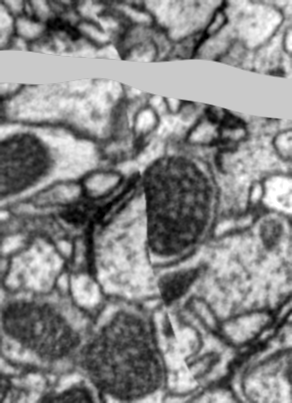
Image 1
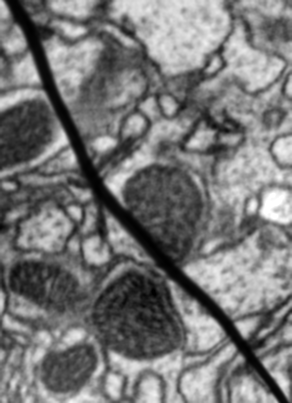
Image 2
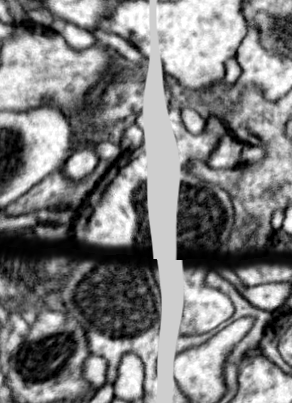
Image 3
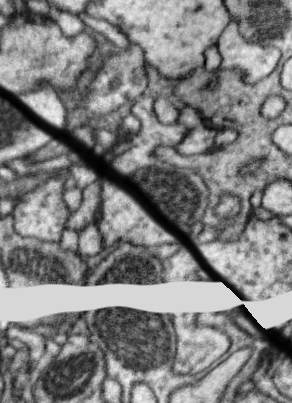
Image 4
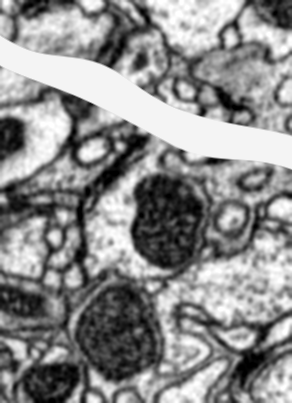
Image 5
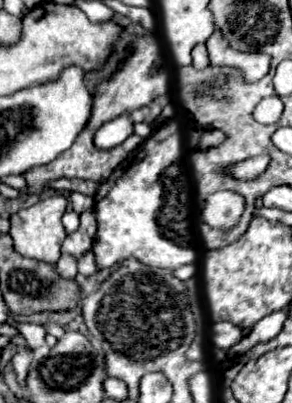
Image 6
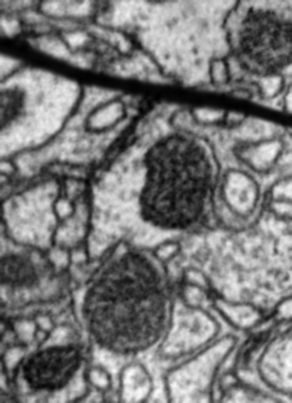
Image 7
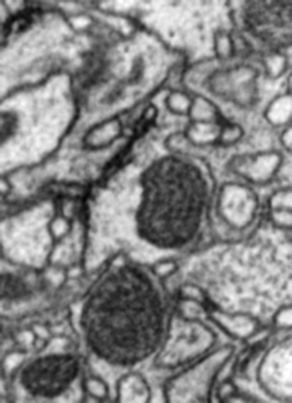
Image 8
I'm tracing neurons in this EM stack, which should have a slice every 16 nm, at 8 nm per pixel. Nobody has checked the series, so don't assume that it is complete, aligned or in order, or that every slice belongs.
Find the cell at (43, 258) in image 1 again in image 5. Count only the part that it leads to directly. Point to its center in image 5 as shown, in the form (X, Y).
(22, 253)

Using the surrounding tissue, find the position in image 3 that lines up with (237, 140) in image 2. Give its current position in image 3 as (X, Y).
(263, 154)

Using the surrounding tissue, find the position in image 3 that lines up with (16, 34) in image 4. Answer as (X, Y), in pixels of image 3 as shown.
(15, 44)

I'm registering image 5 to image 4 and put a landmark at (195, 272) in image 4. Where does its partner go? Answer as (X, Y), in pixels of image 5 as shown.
(180, 309)

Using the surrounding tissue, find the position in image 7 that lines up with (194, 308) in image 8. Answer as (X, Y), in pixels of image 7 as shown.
(197, 294)

